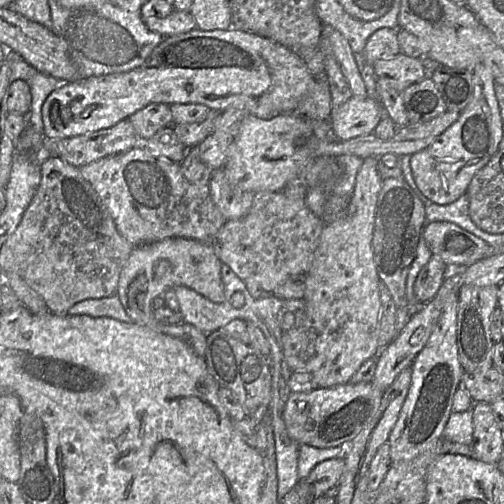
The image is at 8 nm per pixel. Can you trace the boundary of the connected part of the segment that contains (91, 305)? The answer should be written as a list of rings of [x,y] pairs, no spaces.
[[[117,295],[82,300],[70,307],[67,314],[109,317],[122,322],[134,323],[126,313]]]

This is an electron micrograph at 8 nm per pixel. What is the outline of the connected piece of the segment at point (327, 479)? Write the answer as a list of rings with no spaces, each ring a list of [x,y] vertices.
[[[344,458],[328,459],[317,464],[303,479],[315,496],[324,495],[328,490],[337,488],[345,468]]]

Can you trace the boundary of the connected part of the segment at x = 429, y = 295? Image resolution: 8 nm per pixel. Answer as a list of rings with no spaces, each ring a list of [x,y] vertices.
[[[431,255],[428,263],[420,270],[415,283],[414,294],[421,305],[430,302],[445,280],[448,266],[437,255]]]

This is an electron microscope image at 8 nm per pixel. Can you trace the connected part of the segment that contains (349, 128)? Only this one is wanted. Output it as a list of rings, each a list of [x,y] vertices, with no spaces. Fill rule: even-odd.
[[[352,97],[338,109],[332,109],[330,123],[334,135],[341,140],[373,134],[384,118],[382,105],[369,97]]]

